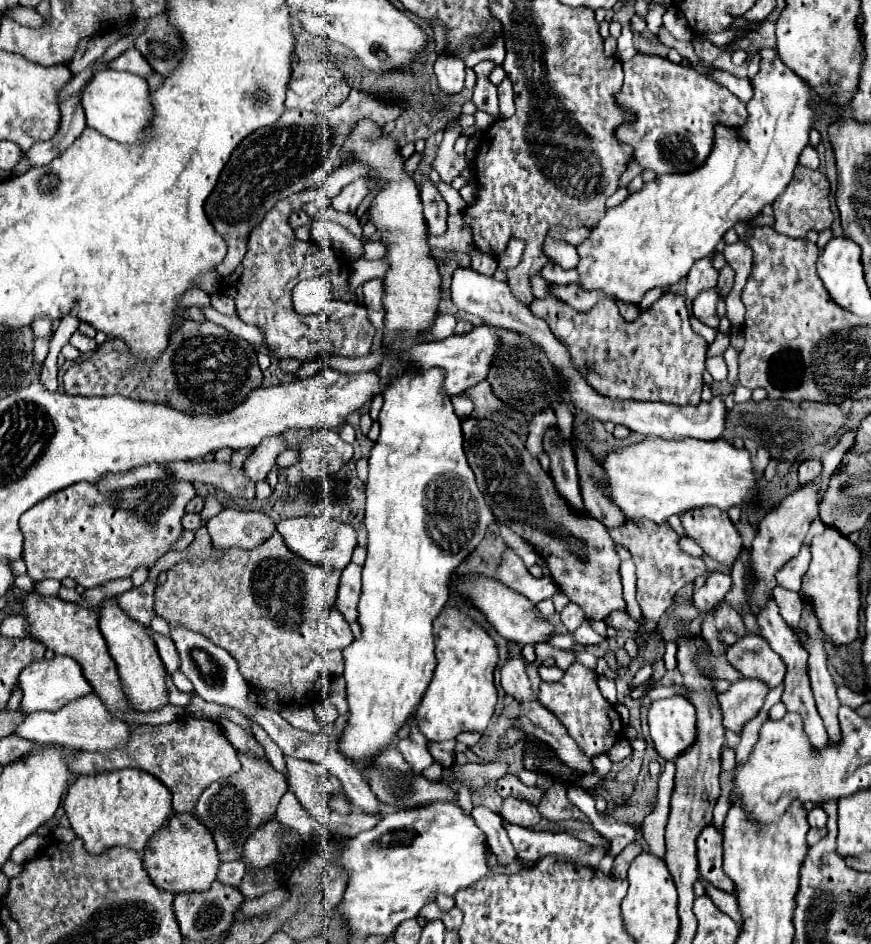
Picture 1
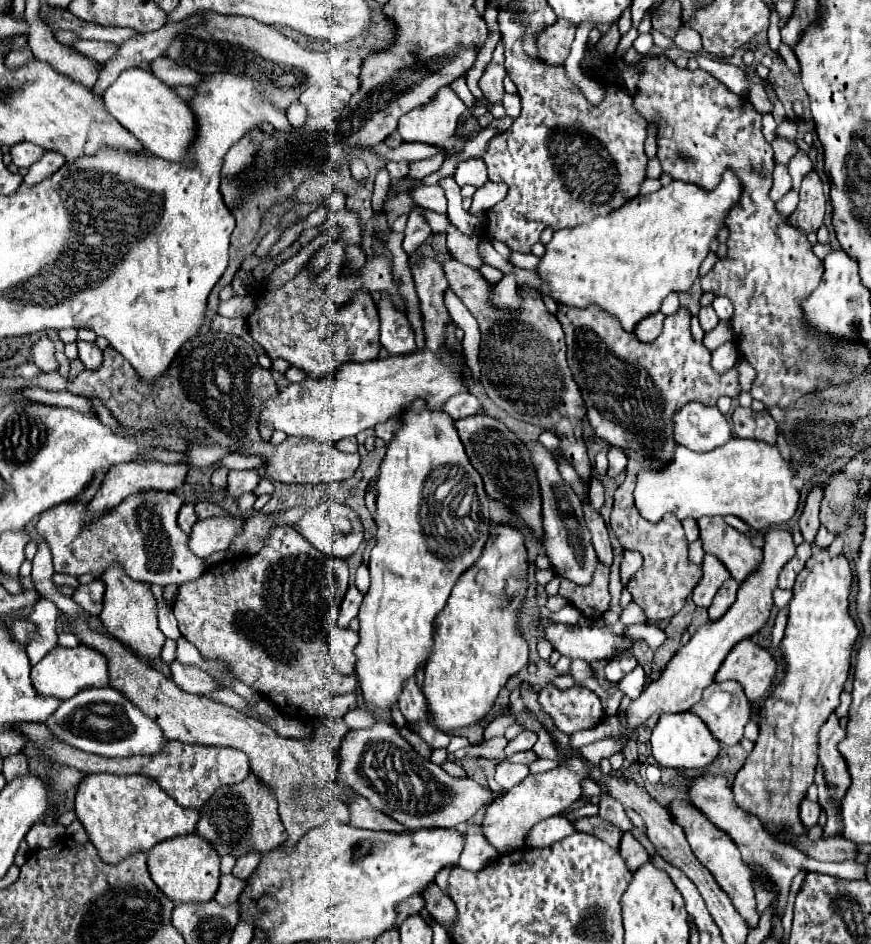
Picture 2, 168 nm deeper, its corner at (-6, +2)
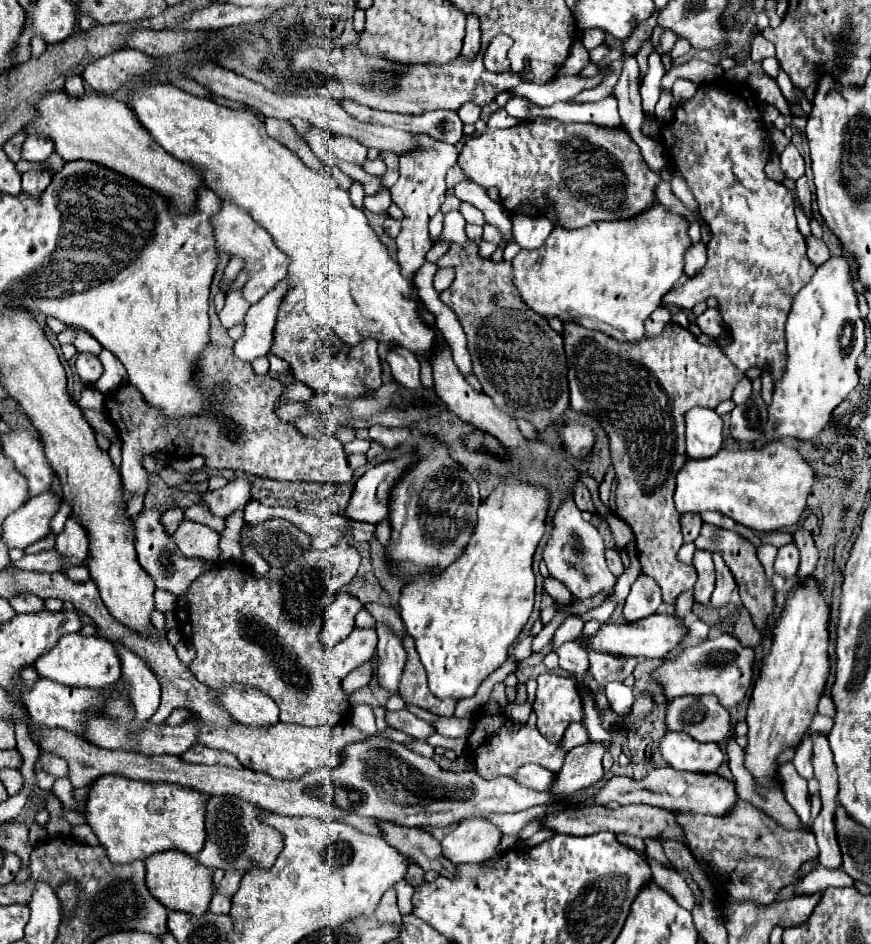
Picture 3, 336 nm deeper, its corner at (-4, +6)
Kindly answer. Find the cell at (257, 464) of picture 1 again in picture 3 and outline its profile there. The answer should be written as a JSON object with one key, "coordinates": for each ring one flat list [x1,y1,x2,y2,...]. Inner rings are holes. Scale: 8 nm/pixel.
{"coordinates":[[234,479,218,491,202,493,202,503,216,517,222,517,222,519,230,517,238,509,244,509,248,501,250,501,250,483,244,479]]}

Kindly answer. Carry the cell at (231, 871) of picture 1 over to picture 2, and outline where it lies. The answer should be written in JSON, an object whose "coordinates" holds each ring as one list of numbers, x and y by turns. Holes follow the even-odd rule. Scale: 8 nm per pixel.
{"coordinates":[[232,873,230,875,222,875,220,877,220,887,218,887,218,893,216,893,214,899,218,903,222,903,222,905,230,905,242,895,244,889,246,889,246,881,234,877]]}

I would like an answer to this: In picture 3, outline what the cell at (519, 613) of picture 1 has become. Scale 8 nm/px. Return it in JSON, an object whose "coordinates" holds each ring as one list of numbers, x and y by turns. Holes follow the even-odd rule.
{"coordinates":[[656,613,652,617,634,621,634,623,622,623,622,625,604,623,596,635,580,639,580,643,584,647,592,639,592,645,596,645,596,649,604,649,604,653,620,653,620,655,632,655,632,657,662,659,686,637,686,633,688,633,688,629,686,629,682,619,678,619,676,615]]}

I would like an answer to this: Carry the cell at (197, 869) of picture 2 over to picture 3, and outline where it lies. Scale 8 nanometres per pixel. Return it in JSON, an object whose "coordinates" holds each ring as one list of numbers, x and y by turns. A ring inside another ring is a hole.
{"coordinates":[[182,851,156,853,144,861,146,865,146,887,152,897,156,897,170,911,184,911,190,915,202,915,208,911,214,887,212,887,212,869,200,865,190,855]]}

